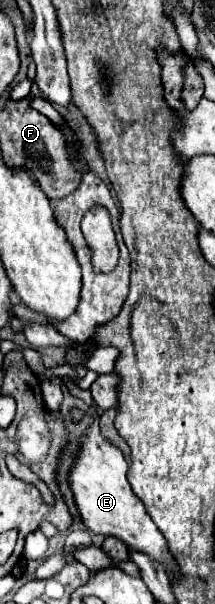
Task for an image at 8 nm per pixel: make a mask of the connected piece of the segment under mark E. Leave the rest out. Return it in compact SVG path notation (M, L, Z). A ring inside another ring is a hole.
M94 423L88 429L88 437L84 439L78 459L76 459L76 465L70 473L70 485L74 491L78 511L84 519L84 525L98 535L116 537L116 539L124 541L130 549L148 555L156 563L164 563L166 571L174 579L180 579L176 559L166 545L166 539L160 535L160 531L152 523L140 497L136 497L136 493L132 491L126 475L128 475L128 461L124 459L122 451L116 445L112 445L110 441L106 441L100 435L98 423Z

